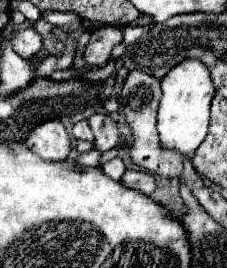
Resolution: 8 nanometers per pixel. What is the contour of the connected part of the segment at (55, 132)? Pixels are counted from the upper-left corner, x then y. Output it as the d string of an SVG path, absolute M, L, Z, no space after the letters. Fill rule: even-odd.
M59 119L39 123L27 137L27 147L45 161L63 161L71 151L71 139Z

